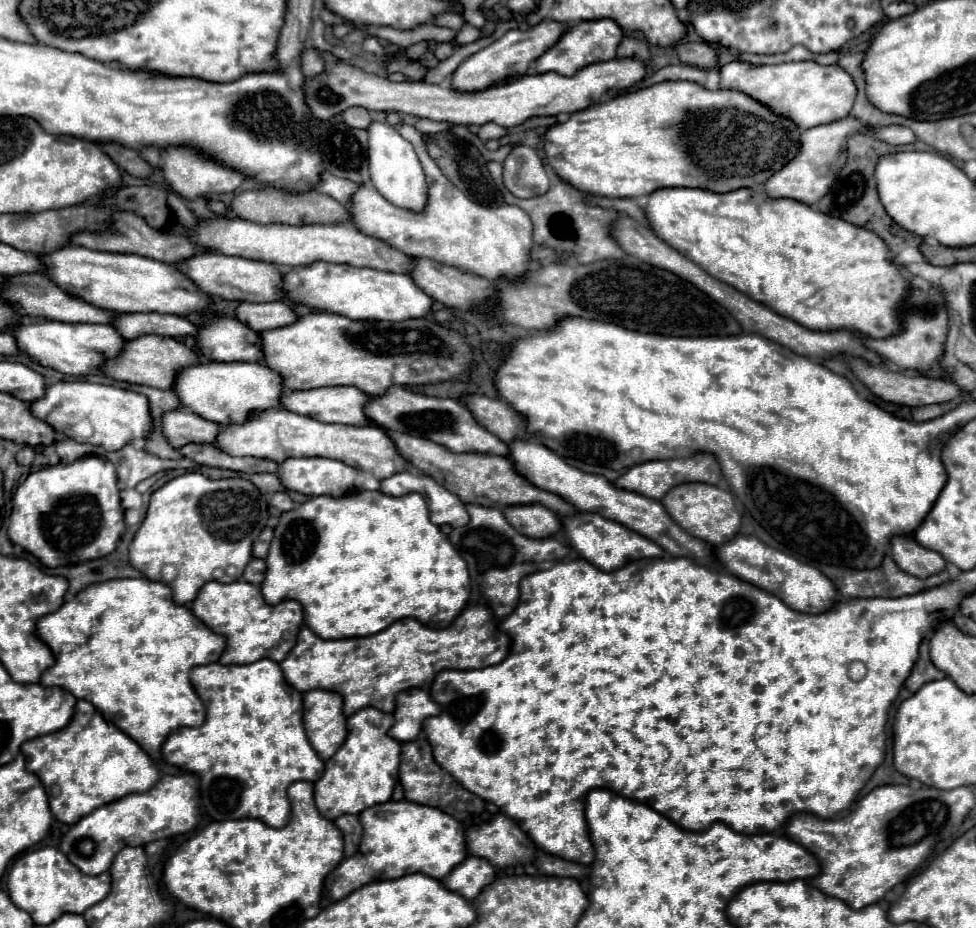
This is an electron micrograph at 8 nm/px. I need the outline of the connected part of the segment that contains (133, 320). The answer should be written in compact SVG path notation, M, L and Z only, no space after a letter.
M119 314L119 320L113 324L127 340L135 340L139 336L155 334L155 336L197 336L199 328L181 318L181 316L169 316L169 314Z

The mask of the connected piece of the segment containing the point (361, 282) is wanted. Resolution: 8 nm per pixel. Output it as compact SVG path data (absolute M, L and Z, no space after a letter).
M313 262L305 268L285 270L283 288L287 292L287 298L293 302L301 302L305 306L311 306L311 308L317 308L323 312L349 316L351 320L409 320L409 318L421 318L421 316L429 314L433 308L433 298L429 294L421 292L421 288L417 288L417 284L413 282L411 276L381 272L381 270L371 270L371 268L355 268L349 264Z

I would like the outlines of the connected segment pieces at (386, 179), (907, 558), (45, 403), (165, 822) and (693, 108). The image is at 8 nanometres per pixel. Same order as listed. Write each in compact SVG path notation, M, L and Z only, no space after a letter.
M373 122L367 128L367 132L369 132L369 172L371 172L371 182L375 190L397 208L403 208L415 214L423 212L429 202L427 180L413 144L401 138L401 134L389 124Z
M909 536L891 538L891 558L897 566L917 578L929 578L945 570L945 558L929 548L923 548Z
M93 382L49 384L45 396L41 400L31 402L31 408L37 418L49 422L57 432L77 442L103 446L107 452L121 450L131 440L147 438L149 432L153 432L153 416L147 396L105 384Z
M193 774L163 776L151 790L135 792L81 818L61 840L61 852L75 864L83 874L97 876L107 872L113 856L125 846L145 846L155 840L171 838L177 834L191 832L197 826L197 780Z
M661 82L625 96L617 96L605 104L585 108L581 112L575 112L567 122L555 124L545 130L545 162L547 166L565 182L575 186L577 190L583 190L593 196L605 196L605 198L637 198L637 196L647 196L653 194L655 190L661 188L701 188L701 190L711 190L711 192L731 192L737 188L761 188L775 172L779 172L785 164L789 164L797 154L799 154L799 130L797 124L781 114L775 114L771 108L765 104L753 100L751 96L739 92L739 90L707 90L701 84L695 82Z

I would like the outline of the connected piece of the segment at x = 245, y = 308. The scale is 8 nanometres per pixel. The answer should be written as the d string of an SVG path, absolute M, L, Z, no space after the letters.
M241 302L237 308L237 318L255 332L283 328L285 324L293 324L299 320L297 312L287 302L267 302L267 304Z

